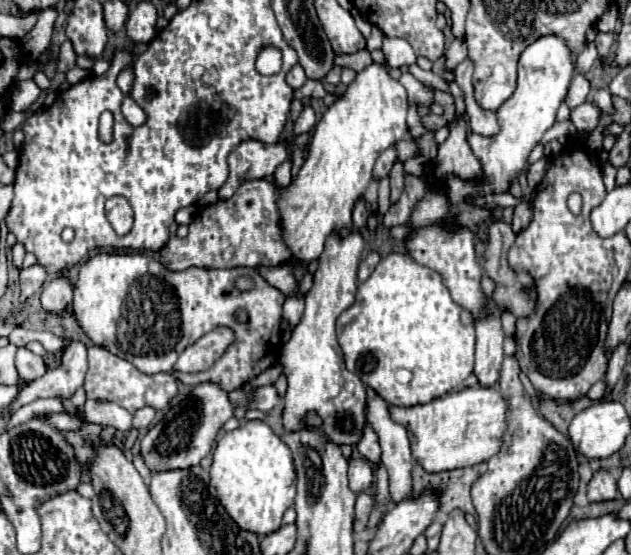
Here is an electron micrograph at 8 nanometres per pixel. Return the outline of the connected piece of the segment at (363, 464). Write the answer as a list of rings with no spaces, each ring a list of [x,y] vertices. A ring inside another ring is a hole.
[[[352,460],[348,464],[348,482],[350,482],[350,490],[356,494],[368,490],[374,482],[372,464],[368,460]]]

